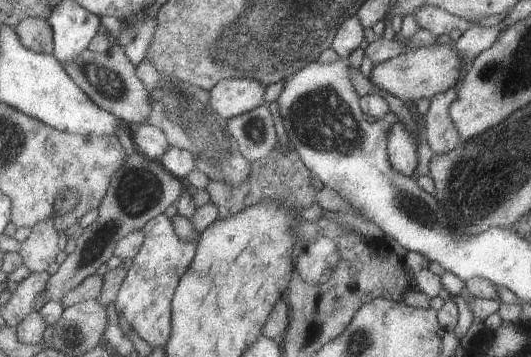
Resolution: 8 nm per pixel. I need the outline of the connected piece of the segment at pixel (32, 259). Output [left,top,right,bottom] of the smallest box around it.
[20,219,62,272]

